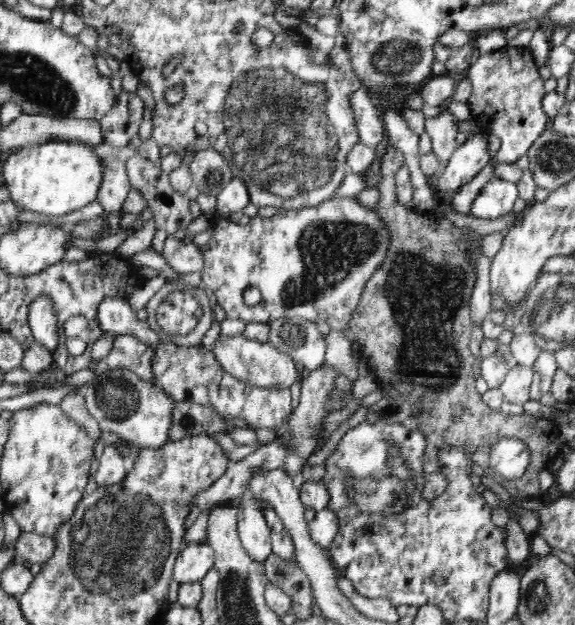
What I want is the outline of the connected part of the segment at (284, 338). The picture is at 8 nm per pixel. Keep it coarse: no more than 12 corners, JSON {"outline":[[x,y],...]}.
{"outline":[[279,317],[269,342],[309,371],[324,365],[327,344],[317,324]]}

